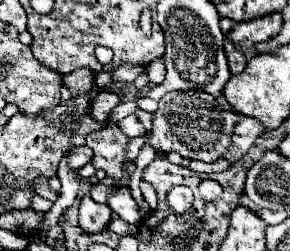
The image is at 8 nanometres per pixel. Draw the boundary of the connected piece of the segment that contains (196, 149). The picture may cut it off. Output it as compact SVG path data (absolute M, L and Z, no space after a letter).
M168 92L158 102L158 110L152 120L152 130L146 136L132 138L128 144L128 152L132 160L138 156L140 148L144 144L150 144L154 150L178 152L182 158L202 160L202 162L214 162L218 160L230 146L230 134L234 124L238 122L238 116L230 110L222 110L216 104L216 98L206 92Z

